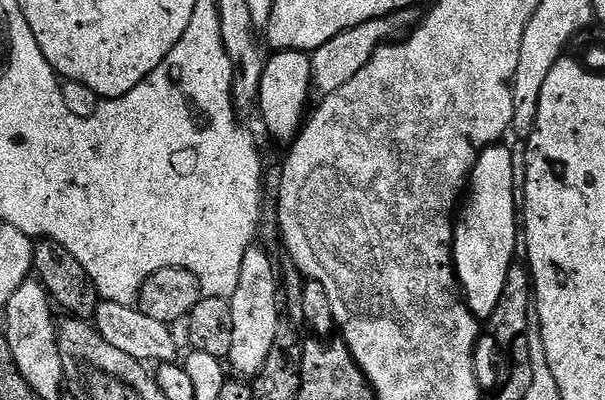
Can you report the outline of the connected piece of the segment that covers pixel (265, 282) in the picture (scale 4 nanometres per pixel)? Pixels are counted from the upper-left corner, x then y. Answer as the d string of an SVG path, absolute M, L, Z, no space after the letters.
M252 247L244 255L244 263L242 264L242 267L240 269L240 283L236 285L236 291L228 299L230 302L230 306L232 307L232 351L230 352L230 356L228 358L228 365L231 370L233 370L232 368L234 368L235 371L238 372L235 374L241 375L246 379L253 379L258 376L258 372L262 370L262 368L264 367L264 363L268 359L268 353L272 351L272 343L276 343L278 328L280 328L280 326L284 324L284 313L280 308L280 277L276 272L276 261L274 263L273 259L270 258L264 250L258 248L259 247Z

